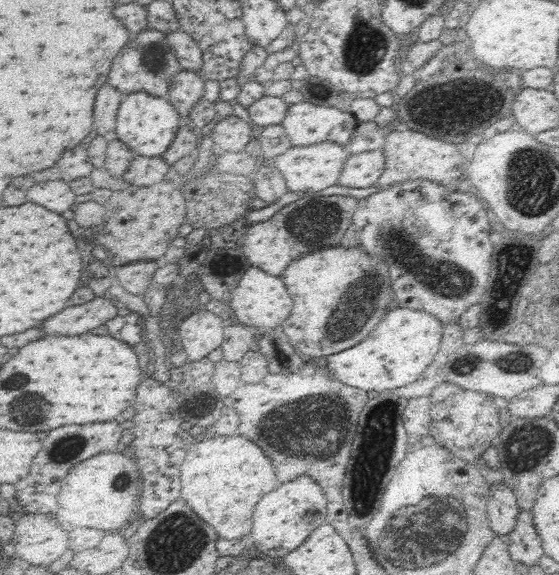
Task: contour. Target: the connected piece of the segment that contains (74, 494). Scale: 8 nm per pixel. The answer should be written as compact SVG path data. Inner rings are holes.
M119 450L121 454L96 454L83 464L71 468L63 480L59 492L59 516L67 518L66 524L79 524L79 528L103 528L107 534L121 533L127 520L135 516L135 500L139 500L140 469L127 450ZM121 528L121 530L119 530Z

